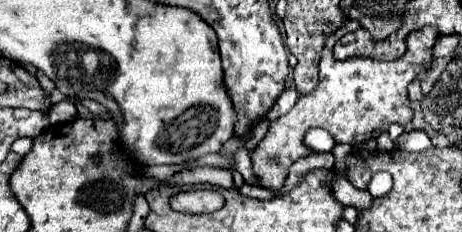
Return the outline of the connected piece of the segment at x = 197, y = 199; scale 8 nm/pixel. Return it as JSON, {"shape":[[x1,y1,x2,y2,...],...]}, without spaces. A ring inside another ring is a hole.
{"shape":[[196,190,188,194,176,194,176,202,172,202,172,210,188,214,216,212,222,206,224,206,224,196,218,190]]}

